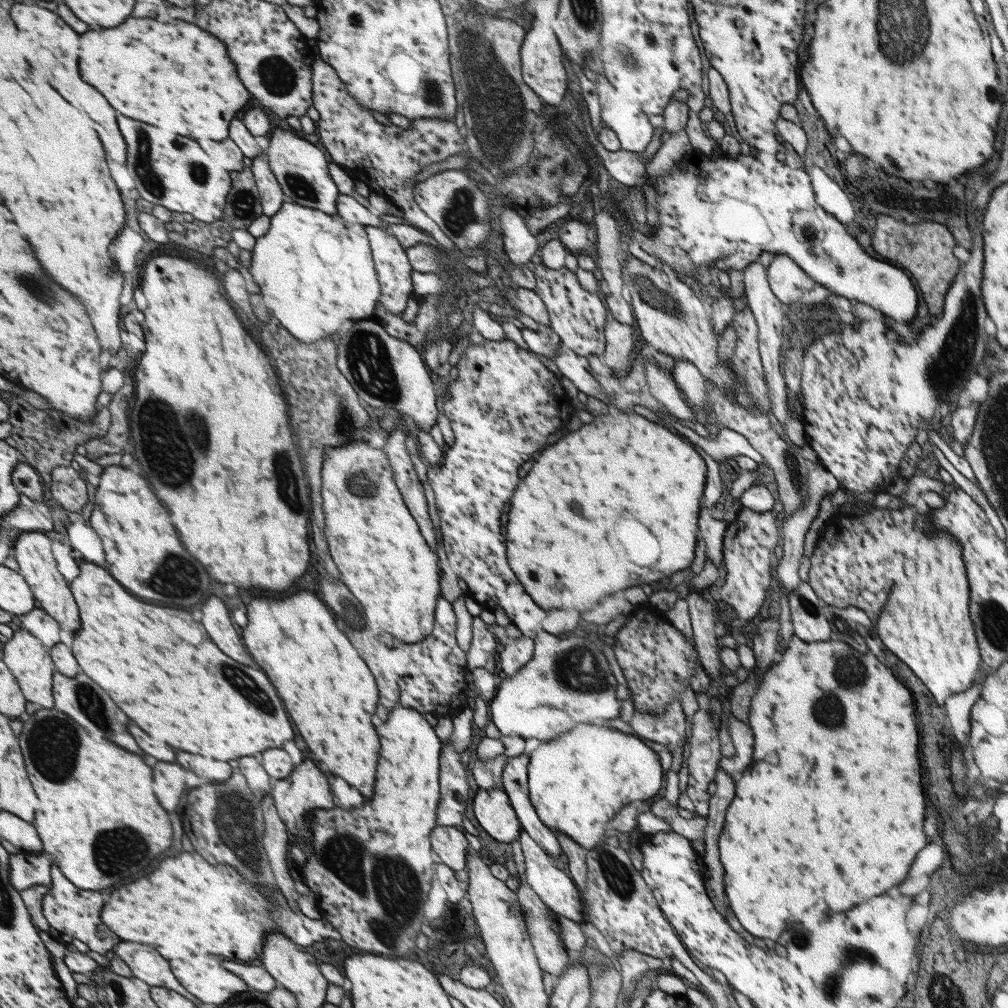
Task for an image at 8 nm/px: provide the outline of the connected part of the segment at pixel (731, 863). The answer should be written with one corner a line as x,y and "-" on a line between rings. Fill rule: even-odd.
796,635
792,637
788,649
782,651
782,661
774,663
766,672
758,671
757,693
751,702
749,725
754,735
752,770
748,769
739,774
735,781
733,801
728,806
724,818
724,828
719,838
720,860
726,874
724,874
725,893
732,912
737,916
741,925
756,938
769,938
778,942
791,924
804,922
806,928
814,930
822,920
830,918
834,912
852,910
854,906
884,894
892,886
898,886
900,880
908,876
908,870
916,858
916,854
928,844
924,836
924,792
922,792
922,776
920,776
920,758
918,758
918,728
908,730
908,720
914,720
914,704
910,690
902,686
892,672
876,660
876,656
860,654
855,647
832,638
824,642
806,642
-
818,678
818,696
816,696
816,710
814,710
814,688

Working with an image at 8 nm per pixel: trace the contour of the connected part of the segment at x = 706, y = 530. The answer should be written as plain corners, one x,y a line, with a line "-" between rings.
710,509
703,510
704,518
700,522
700,536
704,536
704,540
706,540
706,558
708,558
708,562
712,562
716,566
722,566
723,542
729,522
724,518
722,520
716,519
710,513

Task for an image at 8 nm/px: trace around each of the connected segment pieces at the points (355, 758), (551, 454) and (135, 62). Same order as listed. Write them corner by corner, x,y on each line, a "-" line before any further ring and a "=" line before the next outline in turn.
304,590
284,600
256,598
254,604
250,604
250,626
243,629
243,636
254,658
268,670
268,674
272,674
280,694
284,694
284,702
288,702
288,710
292,710
292,718
316,758
326,762
334,774
356,786
362,796
372,796
380,754
380,738
372,724
372,714
378,704
378,688
352,640
338,628
338,620
330,606
312,590
=
611,409
611,413
596,415
594,422
584,424
580,430
564,436
554,446
548,446
544,454
536,460
528,476
522,480
520,488
516,488
510,512
508,512
508,562
514,570
514,575
522,583
525,591
532,597
534,603
545,612
552,609
574,609
586,613
596,604
618,592
626,590
630,586
640,586
648,583
655,585
657,582
668,581
674,572
684,571
692,565
694,560
694,548
696,548
696,534
698,534
698,514
700,514
700,500
704,494
704,482
706,482
706,464
703,455
698,448
688,439
682,438
677,431
672,431
666,426
660,426
651,419
637,414
634,409
631,413
=
129,18
120,28
102,28
90,30
84,36
84,54
82,54
82,70
84,80
92,82
108,100
126,116
138,120
154,122
170,122
178,134
200,138
208,138
224,142
230,138
232,120
250,104
252,94
244,86
238,76
238,68
228,56
229,46
226,42
212,36
208,30
196,26
194,22
177,19
176,24
164,24
154,18

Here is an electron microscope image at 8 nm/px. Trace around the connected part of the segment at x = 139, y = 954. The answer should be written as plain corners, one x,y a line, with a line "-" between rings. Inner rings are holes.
122,942
115,948
113,954
122,957
130,964
136,977
145,980
153,987
166,987
178,991
190,1000
198,1002
198,1006
200,1006
199,998
180,984
180,980
176,978
174,970
172,970
170,960
166,960
156,948
138,944
138,942

